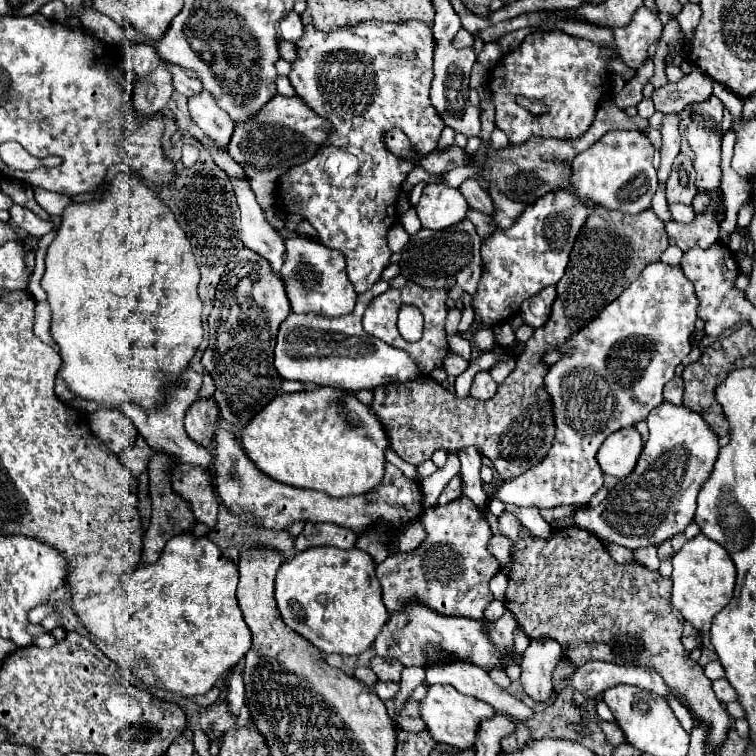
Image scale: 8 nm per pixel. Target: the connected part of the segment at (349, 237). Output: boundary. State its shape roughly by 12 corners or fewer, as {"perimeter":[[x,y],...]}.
{"perimeter":[[305,26],[289,80],[331,122],[279,176],[275,206],[343,252],[357,294],[387,232],[429,106],[433,30]]}

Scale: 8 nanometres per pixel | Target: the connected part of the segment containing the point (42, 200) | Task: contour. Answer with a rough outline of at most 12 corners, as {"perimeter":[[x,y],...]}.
{"perimeter":[[35,188],[35,200],[51,216],[61,216],[69,196]]}

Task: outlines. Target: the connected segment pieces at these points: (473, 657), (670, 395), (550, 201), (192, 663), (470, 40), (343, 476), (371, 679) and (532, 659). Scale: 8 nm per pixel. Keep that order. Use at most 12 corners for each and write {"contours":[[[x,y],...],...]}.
{"contours":[[[423,602],[391,612],[379,656],[425,666],[423,644],[455,660],[501,668],[483,620]],[[675,376],[665,384],[663,396],[671,404],[681,404],[683,382]],[[557,192],[481,248],[473,308],[487,328],[565,274],[583,224]],[[173,536],[123,576],[111,648],[145,688],[207,694],[251,648],[237,566]],[[465,29],[453,39],[457,49],[471,47],[474,37]],[[351,392],[273,398],[241,446],[269,478],[343,498],[387,436]],[[357,668],[355,678],[367,686],[375,686],[379,678],[371,668]],[[531,640],[521,658],[521,684],[549,702],[561,646]]]}

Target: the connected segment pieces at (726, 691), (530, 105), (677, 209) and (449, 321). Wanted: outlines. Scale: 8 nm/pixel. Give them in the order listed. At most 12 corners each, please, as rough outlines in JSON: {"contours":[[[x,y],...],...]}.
{"contours":[[[725,678],[713,682],[723,704],[737,700],[737,692]],[[517,98],[517,104],[536,116],[547,112],[543,100]],[[669,204],[675,222],[691,222],[695,212],[687,204]],[[452,308],[447,313],[445,331],[451,336],[457,332],[461,312]]]}

